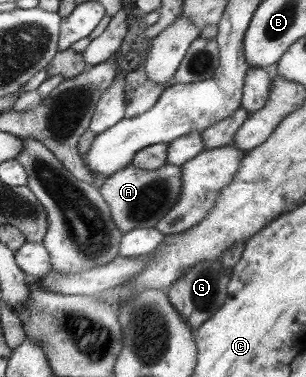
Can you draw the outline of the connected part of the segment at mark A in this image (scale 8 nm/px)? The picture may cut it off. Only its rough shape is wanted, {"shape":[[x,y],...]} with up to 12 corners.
{"shape":[[133,165],[98,186],[121,233],[155,228],[182,173]]}

